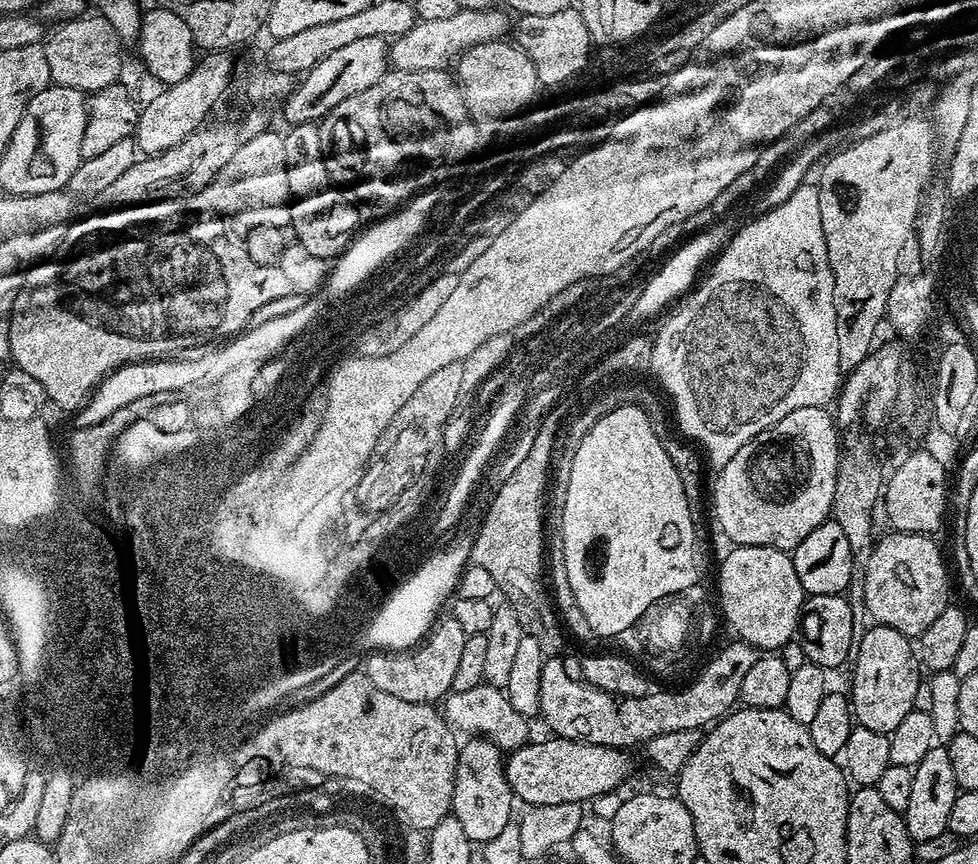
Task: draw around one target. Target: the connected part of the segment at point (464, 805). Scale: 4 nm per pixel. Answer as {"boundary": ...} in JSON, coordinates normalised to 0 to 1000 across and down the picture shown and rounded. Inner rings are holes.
{"boundary":[[[482,853],[476,859],[469,865],[461,941],[485,977],[496,977],[509,969],[525,946],[526,922],[516,898],[516,881],[511,867],[494,853]]]}

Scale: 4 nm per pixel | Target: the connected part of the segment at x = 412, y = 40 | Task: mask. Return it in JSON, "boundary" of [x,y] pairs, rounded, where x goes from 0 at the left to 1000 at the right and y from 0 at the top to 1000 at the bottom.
{"boundary":[[[502,9],[497,13],[471,10],[468,16],[454,24],[426,24],[419,36],[406,43],[398,54],[400,75],[411,83],[419,81],[457,80],[476,57],[499,47],[514,45],[522,34],[519,17],[514,10]]]}

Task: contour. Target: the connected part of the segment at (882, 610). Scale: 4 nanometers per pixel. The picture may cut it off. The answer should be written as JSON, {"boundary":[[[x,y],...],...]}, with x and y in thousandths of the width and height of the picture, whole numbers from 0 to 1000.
{"boundary":[[[915,613],[909,615],[909,620],[904,620],[895,626],[892,631],[892,640],[890,641],[890,655],[883,657],[883,677],[885,678],[885,706],[889,713],[897,723],[905,727],[913,727],[921,731],[923,736],[929,738],[939,738],[947,729],[947,725],[951,725],[951,720],[955,720],[955,715],[959,715],[959,711],[963,711],[963,706],[970,703],[969,694],[969,657],[965,654],[965,644],[961,640],[961,634],[956,630],[952,619],[943,616],[918,616]]]}

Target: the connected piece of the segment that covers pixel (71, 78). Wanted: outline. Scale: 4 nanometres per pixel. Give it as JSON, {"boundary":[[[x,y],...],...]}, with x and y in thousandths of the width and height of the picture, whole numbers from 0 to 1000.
{"boundary":[[[100,16],[83,17],[76,23],[64,24],[57,38],[44,47],[47,73],[51,75],[53,96],[72,100],[76,104],[93,109],[120,96],[123,89],[123,59],[125,52],[117,30]]]}

